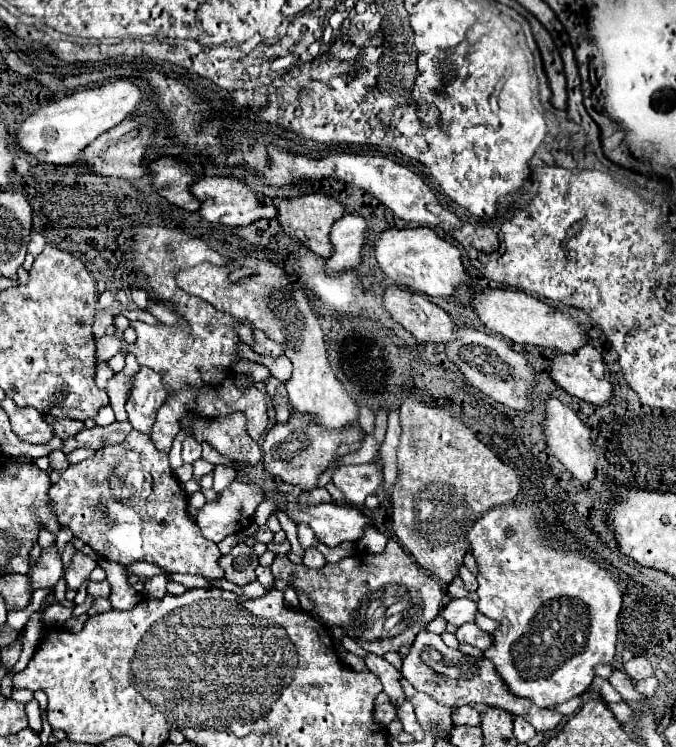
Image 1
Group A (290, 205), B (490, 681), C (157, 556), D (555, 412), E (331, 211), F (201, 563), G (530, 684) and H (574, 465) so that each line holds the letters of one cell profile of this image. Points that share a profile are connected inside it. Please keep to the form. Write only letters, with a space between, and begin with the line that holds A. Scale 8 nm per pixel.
A E
B
C F
D H
G

